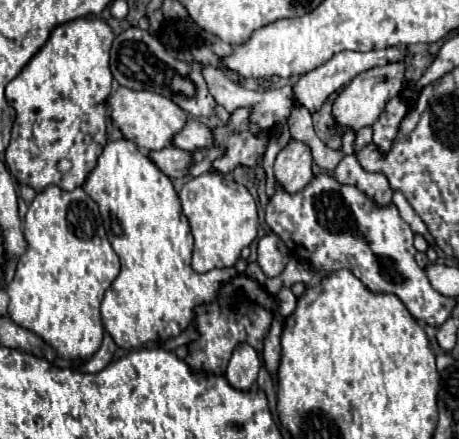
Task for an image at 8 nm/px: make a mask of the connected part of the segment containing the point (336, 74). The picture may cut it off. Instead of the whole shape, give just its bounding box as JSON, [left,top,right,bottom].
[294,48,408,114]

